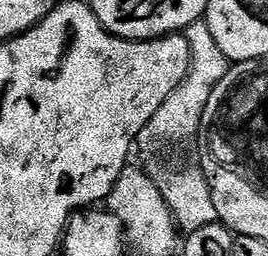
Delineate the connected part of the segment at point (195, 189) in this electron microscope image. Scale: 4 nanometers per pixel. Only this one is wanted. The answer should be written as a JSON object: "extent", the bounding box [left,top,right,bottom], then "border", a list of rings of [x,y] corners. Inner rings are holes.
{"extent":[135,19,230,235],"border":[[[205,19],[188,26],[184,35],[191,50],[191,68],[188,69],[186,80],[166,98],[162,108],[150,116],[146,128],[142,128],[136,137],[135,145],[148,157],[142,162],[143,169],[148,171],[154,184],[158,184],[158,192],[162,192],[162,200],[166,200],[177,227],[185,235],[190,235],[198,232],[198,228],[215,226],[218,222],[214,196],[210,196],[210,184],[204,171],[195,161],[187,162],[184,157],[191,152],[192,145],[197,145],[202,120],[215,97],[217,85],[230,69],[230,63],[215,43]]]}

